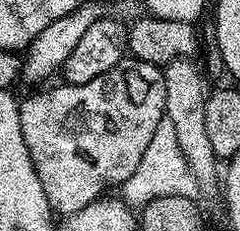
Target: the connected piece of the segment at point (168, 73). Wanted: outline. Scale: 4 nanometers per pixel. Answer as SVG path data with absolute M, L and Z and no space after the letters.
M188 58L162 65L165 78L165 114L173 122L177 143L181 146L181 154L185 154L185 162L189 162L189 170L193 170L193 178L197 178L200 189L206 193L213 191L218 184L220 187L221 160L213 154L209 134L205 134L205 102L209 88L203 85L204 73L195 62L194 59Z

